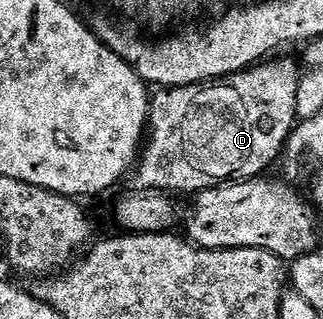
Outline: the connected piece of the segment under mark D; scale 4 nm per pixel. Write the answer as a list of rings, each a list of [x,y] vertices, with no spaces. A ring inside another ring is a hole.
[[[268,58],[243,72],[222,76],[206,87],[190,84],[184,88],[156,91],[151,96],[151,115],[147,118],[145,143],[137,167],[129,176],[130,187],[140,192],[170,189],[171,176],[178,174],[183,156],[201,175],[209,176],[215,182],[262,177],[266,173],[263,171],[278,156],[284,155],[287,139],[291,137],[297,123],[297,86],[301,68],[291,60],[275,59],[279,58]],[[175,132],[183,132],[187,140],[175,140]]]

